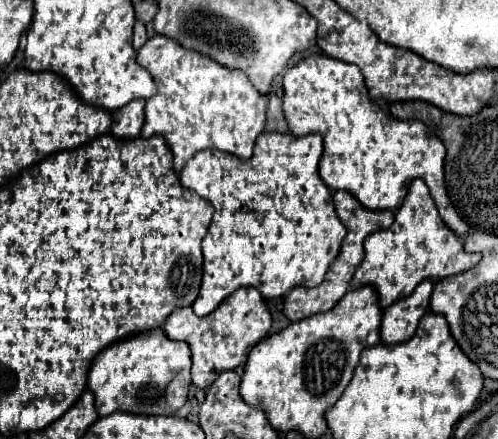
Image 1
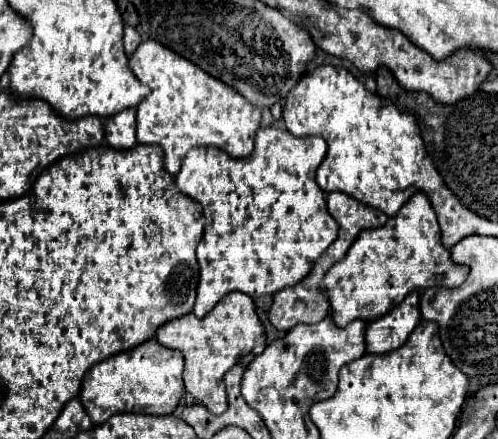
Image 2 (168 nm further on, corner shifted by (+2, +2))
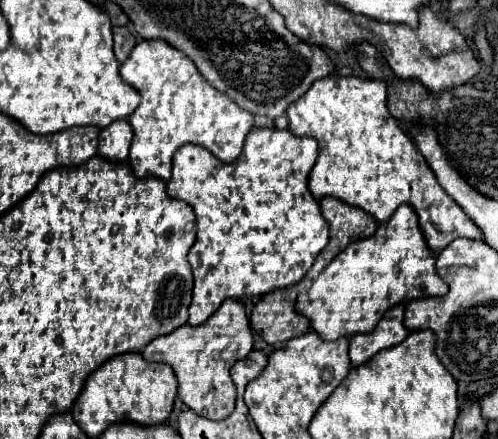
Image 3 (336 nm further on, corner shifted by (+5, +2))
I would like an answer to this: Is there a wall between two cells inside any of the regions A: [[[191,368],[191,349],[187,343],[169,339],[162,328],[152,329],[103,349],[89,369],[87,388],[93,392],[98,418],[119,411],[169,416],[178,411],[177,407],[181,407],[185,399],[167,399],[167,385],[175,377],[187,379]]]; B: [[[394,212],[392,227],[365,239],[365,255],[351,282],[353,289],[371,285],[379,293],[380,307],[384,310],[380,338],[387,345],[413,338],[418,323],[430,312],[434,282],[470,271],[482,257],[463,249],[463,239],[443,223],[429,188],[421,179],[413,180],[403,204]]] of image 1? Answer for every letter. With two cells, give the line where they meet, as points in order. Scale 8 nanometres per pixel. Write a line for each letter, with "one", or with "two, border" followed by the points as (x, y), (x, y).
A: one
B: two, border (433, 282), (429, 278), (425, 278), (411, 294), (398, 298), (383, 309)

